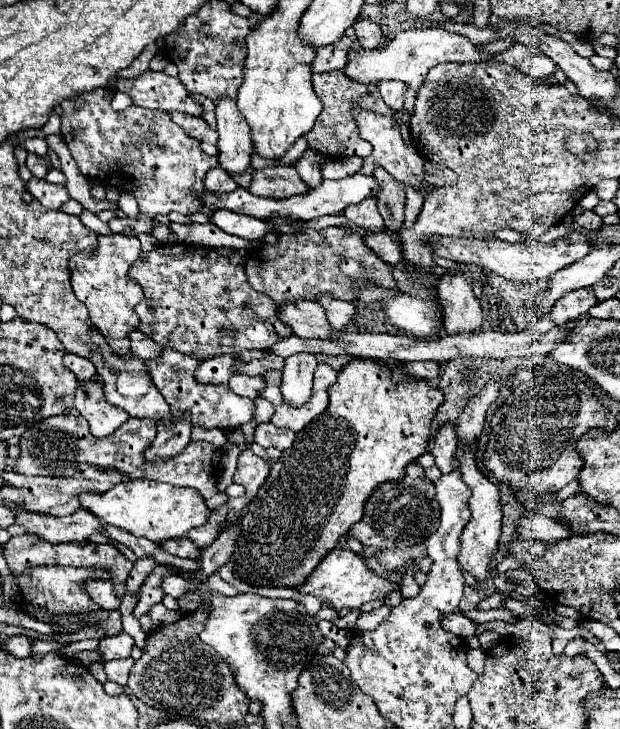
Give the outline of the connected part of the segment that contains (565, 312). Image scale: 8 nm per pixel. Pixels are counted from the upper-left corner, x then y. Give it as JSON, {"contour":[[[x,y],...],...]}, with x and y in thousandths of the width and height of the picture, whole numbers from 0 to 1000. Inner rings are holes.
{"contour":[[[935,395],[935,398],[926,398],[926,401],[906,406],[894,417],[887,436],[894,444],[910,447],[916,442],[926,442],[926,439],[945,433],[958,417],[961,417],[961,406],[958,406],[955,395]]]}

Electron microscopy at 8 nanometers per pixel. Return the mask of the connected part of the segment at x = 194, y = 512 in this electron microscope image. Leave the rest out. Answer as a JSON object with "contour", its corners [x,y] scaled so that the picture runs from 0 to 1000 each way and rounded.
{"contour":[[[229,656],[190,664],[177,675],[168,675],[165,680],[135,678],[129,680],[129,686],[132,697],[145,697],[145,702],[152,702],[161,713],[171,713],[171,719],[200,724],[216,735],[232,735],[245,743],[274,741],[274,738],[290,741],[310,724],[329,722],[335,711],[345,705],[345,700],[332,694],[326,680],[319,680],[313,669],[290,669],[268,661],[229,658]]]}

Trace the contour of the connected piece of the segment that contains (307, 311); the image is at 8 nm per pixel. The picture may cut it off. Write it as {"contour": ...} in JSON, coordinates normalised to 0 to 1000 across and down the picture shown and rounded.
{"contour":[[[477,414],[477,417],[455,417],[448,422],[452,439],[471,447],[471,455],[484,464],[523,464],[535,466],[545,453],[532,450],[526,439],[526,428],[513,414]]]}

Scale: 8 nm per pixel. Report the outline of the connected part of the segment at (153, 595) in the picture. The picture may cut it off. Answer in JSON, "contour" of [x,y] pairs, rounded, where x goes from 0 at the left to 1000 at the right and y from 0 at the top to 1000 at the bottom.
{"contour":[[[252,775],[245,787],[235,793],[235,798],[229,801],[229,809],[226,809],[226,820],[223,820],[223,829],[216,834],[216,845],[226,848],[229,842],[242,840],[242,834],[255,826],[261,826],[265,820],[265,812],[255,807],[255,801],[261,801],[261,790],[268,790],[274,786],[277,779],[271,775]]]}

